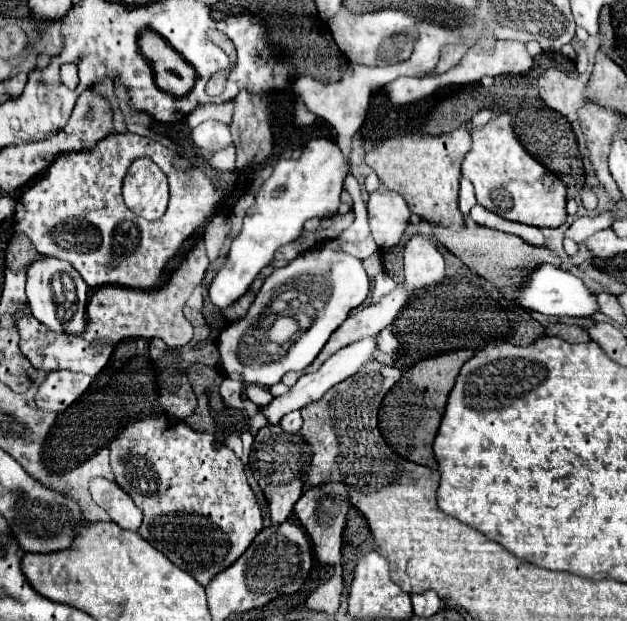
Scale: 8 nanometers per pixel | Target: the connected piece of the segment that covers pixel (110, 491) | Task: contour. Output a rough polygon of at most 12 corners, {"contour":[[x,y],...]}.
{"contour":[[94,479],[92,499],[122,529],[136,531],[142,511],[114,481]]}

